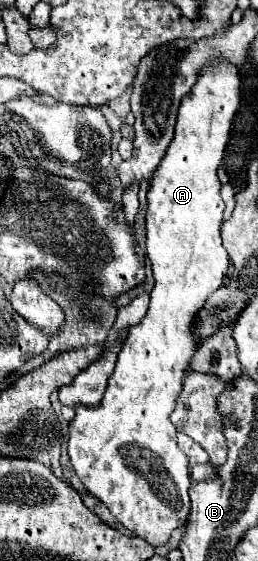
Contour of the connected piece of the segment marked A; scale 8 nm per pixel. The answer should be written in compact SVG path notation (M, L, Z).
M214 63L214 67L210 65L200 71L194 89L182 97L174 141L168 147L148 191L146 255L152 263L156 279L150 293L148 313L130 329L100 405L76 405L76 417L68 423L68 457L86 491L98 497L126 529L146 539L150 545L168 543L170 533L182 527L190 513L188 459L176 445L176 427L170 421L170 413L174 411L176 397L182 391L184 371L198 347L192 333L194 317L204 305L206 297L222 285L224 271L230 265L220 237L224 201L220 197L216 169L222 163L232 119L241 104L241 91L241 79L236 67L230 63Z

